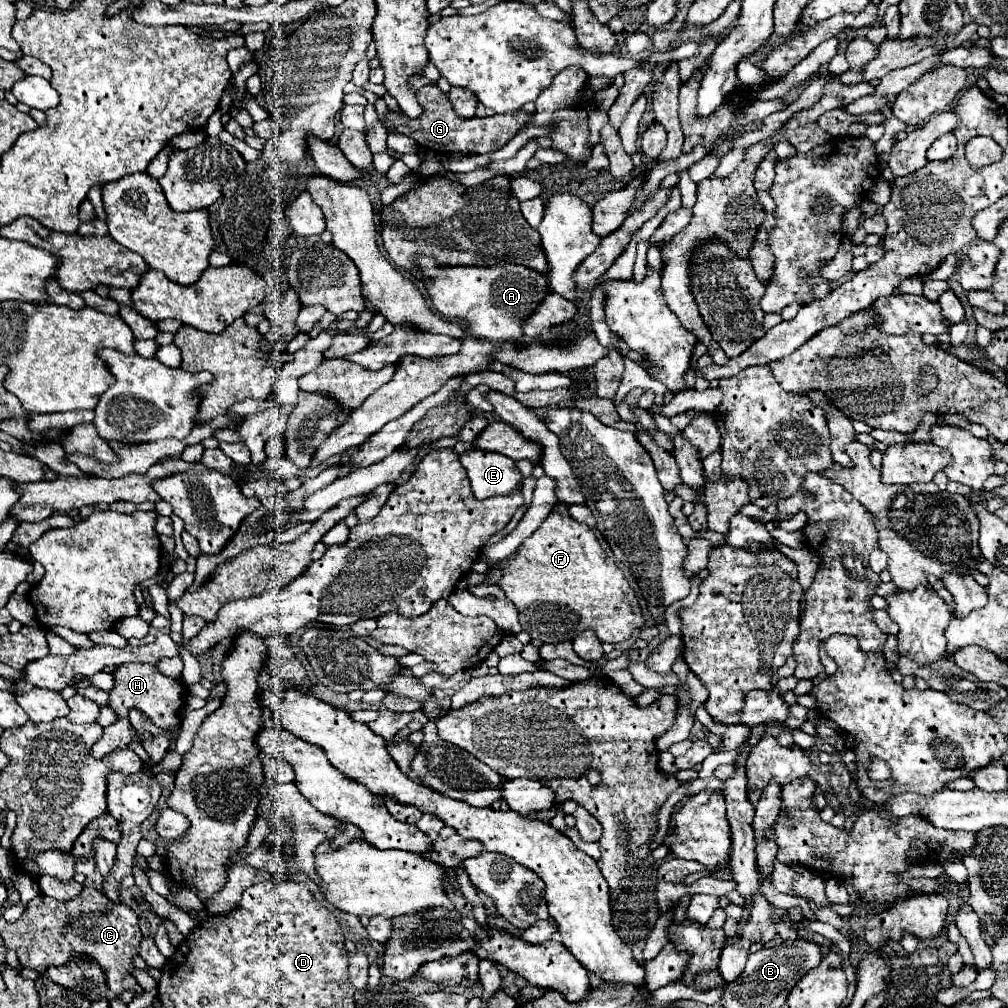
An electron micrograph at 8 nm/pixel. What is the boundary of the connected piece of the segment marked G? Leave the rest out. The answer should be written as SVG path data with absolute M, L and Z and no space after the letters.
M435 84L423 86L417 92L417 100L423 108L423 114L419 118L409 118L405 112L387 110L381 124L387 124L387 122L393 124L393 128L399 134L411 136L423 150L433 150L437 154L451 154L451 152L485 154L485 152L499 150L517 134L517 126L521 126L521 122L529 122L529 118L533 118L527 112L513 112L513 114L493 114L493 116L485 116L485 118L475 116L471 120L463 120L453 112L447 94L439 92L439 88Z

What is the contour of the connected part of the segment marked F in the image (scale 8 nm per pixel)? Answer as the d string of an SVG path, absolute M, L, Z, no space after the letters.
M557 504L549 518L533 532L533 536L529 536L513 556L497 562L495 566L499 564L505 572L499 582L501 590L519 610L519 622L523 630L541 642L557 644L573 640L579 632L593 628L601 642L617 644L627 640L635 630L641 630L645 626L639 598L629 586L625 574L621 572L621 568L617 568L615 562L611 562L603 554L603 548L595 538L593 530L587 524L581 524L569 516L565 504Z

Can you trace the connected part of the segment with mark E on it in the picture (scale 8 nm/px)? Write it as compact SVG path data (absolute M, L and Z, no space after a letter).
M475 448L469 454L461 454L461 464L467 470L471 492L477 500L509 496L523 484L523 476L515 460L499 452L483 452Z

